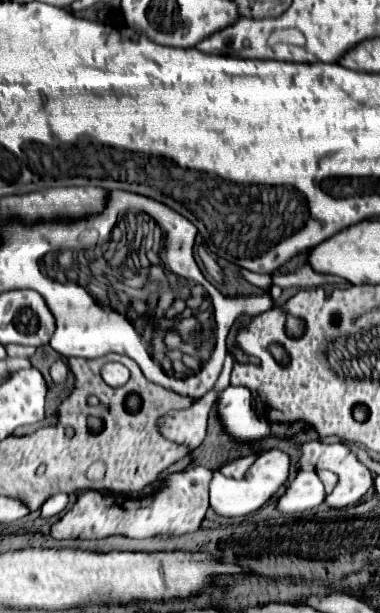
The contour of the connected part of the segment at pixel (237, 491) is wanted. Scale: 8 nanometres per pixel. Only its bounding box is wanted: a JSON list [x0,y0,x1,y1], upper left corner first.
[210,450,290,516]

